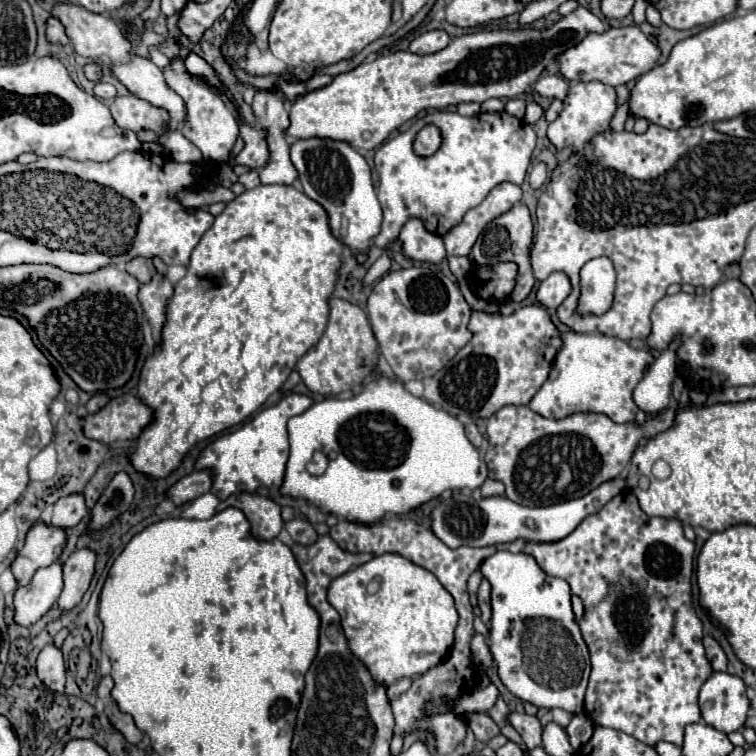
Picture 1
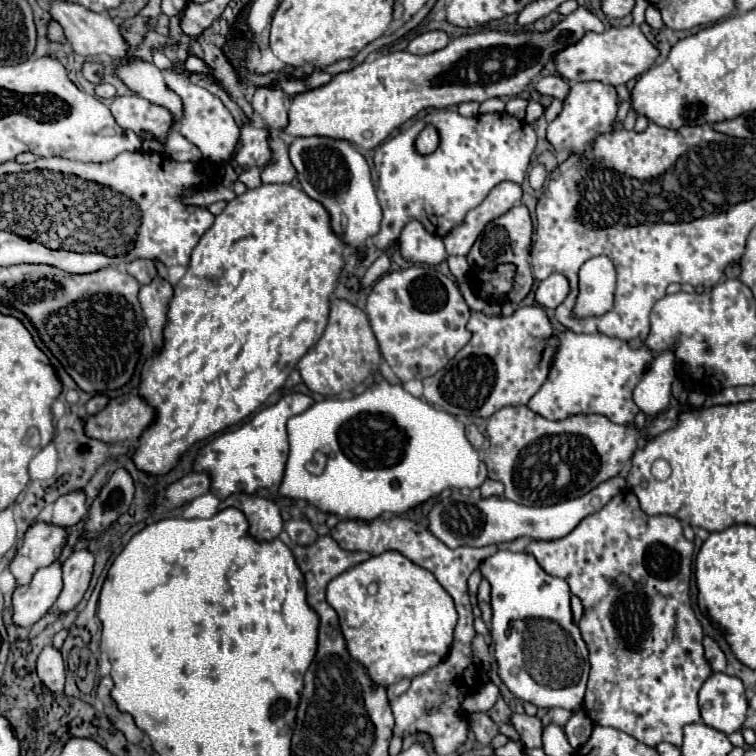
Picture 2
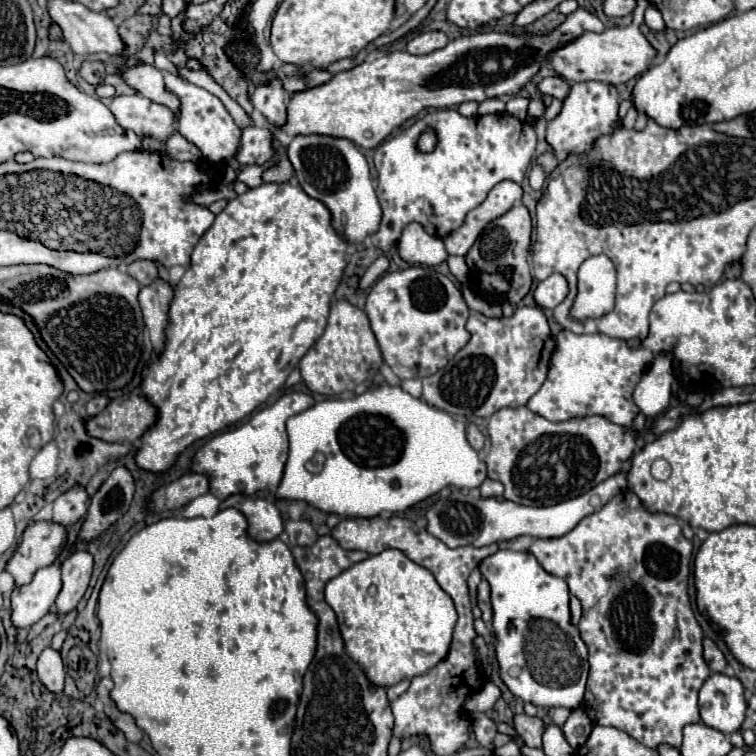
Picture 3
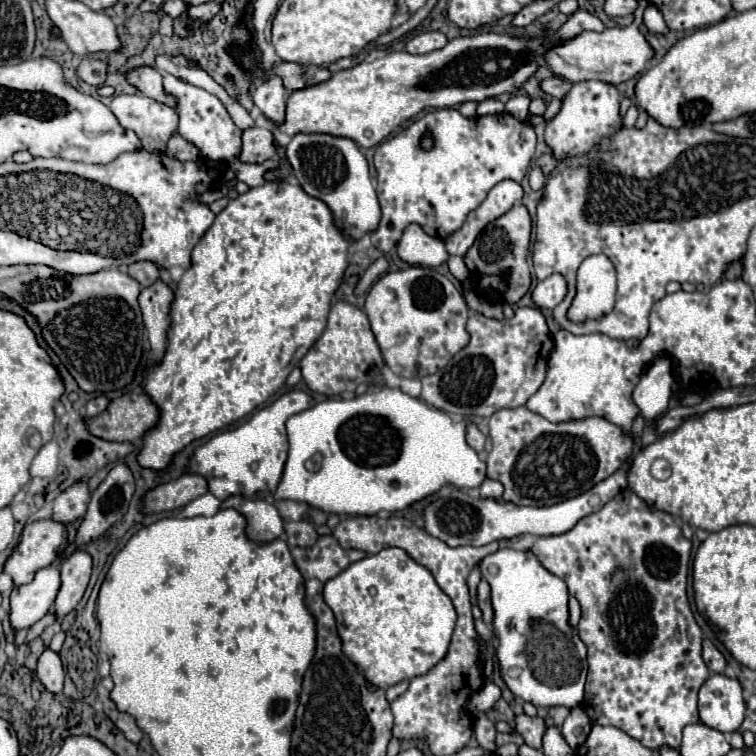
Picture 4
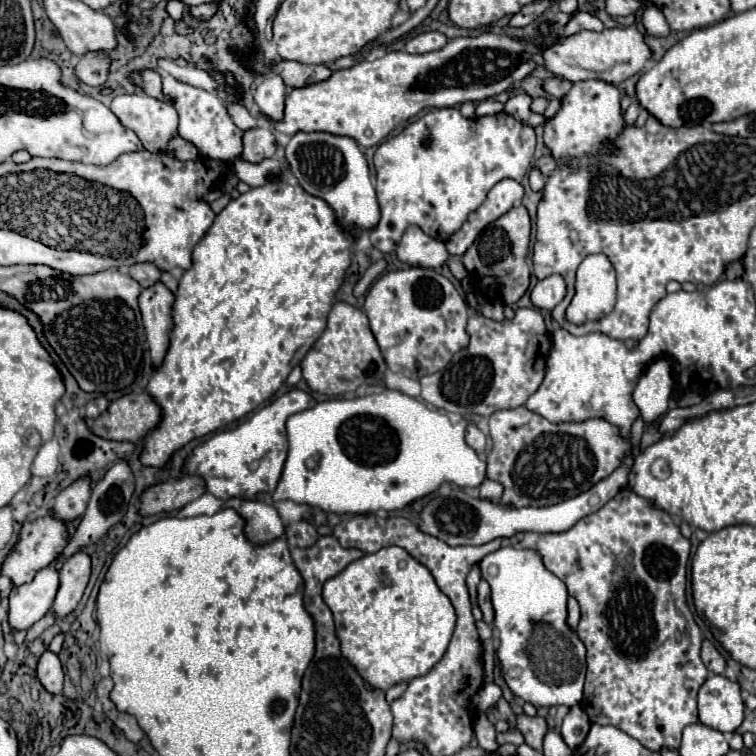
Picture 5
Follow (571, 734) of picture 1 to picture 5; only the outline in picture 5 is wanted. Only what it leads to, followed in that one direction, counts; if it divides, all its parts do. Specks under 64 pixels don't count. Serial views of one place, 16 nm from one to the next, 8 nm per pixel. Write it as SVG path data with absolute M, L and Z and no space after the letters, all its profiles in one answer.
M572 706L562 722L562 740L574 750L584 742L588 728L590 728L590 720L586 712L580 706Z

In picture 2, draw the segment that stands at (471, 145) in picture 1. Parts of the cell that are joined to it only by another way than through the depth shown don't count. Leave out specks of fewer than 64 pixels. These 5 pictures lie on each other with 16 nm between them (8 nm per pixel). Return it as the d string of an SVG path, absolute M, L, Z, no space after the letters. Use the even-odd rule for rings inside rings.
M456 110L428 112L424 118L416 120L408 130L390 138L388 142L382 142L376 148L376 154L374 154L374 166L378 170L378 188L376 190L378 190L378 200L380 200L384 216L382 216L380 232L372 236L374 246L378 246L384 252L390 250L392 244L396 244L396 240L400 238L402 228L412 220L422 222L426 232L444 238L450 230L454 230L456 226L462 224L468 210L476 208L496 184L500 184L504 180L522 184L534 148L536 148L536 132L534 132L532 124L520 122L518 118L514 118L506 112L482 114L482 116L472 116L472 118L460 116ZM426 126L434 126L438 130L440 144L432 154L418 154L414 144L416 144L418 134Z

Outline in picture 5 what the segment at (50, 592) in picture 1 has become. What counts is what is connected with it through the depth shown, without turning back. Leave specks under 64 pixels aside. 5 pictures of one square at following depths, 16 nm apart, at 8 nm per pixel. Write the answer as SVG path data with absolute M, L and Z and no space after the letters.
M54 566L42 568L30 584L14 586L8 598L10 628L28 630L52 608L56 592L58 592L58 572L54 570Z

